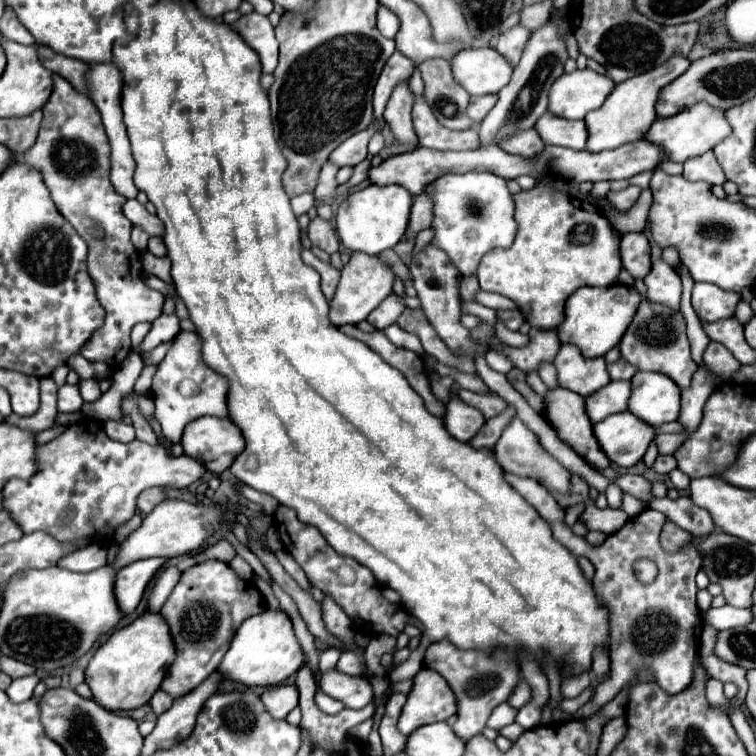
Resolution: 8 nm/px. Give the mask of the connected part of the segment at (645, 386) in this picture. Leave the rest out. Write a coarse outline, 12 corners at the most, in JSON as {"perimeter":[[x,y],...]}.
{"perimeter":[[632,377],[628,411],[652,427],[678,419],[680,387]]}

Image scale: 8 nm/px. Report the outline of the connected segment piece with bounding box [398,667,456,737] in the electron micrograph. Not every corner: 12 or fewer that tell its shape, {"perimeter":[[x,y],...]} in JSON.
{"perimeter":[[422,667],[398,719],[408,737],[420,725],[446,721],[454,693]]}

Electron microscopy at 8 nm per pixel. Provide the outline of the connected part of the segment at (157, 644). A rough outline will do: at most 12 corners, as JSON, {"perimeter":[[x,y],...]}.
{"perimeter":[[144,613],[116,629],[84,681],[108,711],[138,709],[176,657]]}

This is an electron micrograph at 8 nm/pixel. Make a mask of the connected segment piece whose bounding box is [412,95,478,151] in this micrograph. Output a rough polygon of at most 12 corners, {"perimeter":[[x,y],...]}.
{"perimeter":[[414,95],[412,119],[422,147],[468,151],[478,147],[476,129],[450,131]]}

